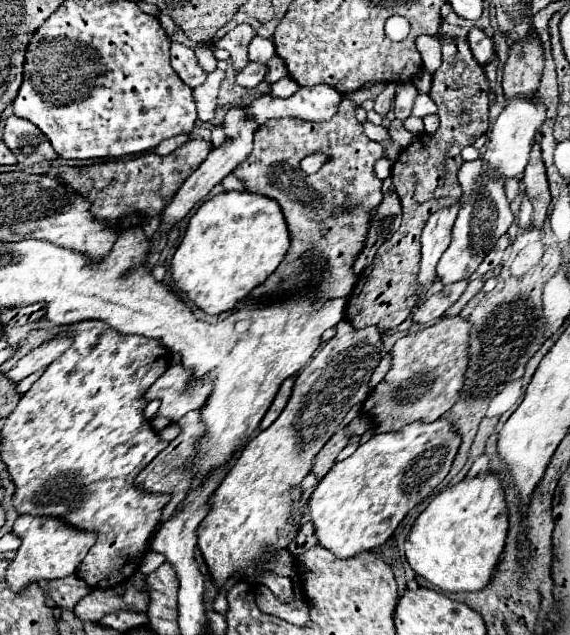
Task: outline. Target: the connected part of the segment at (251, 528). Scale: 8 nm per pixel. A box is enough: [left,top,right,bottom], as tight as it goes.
[197,320,381,604]

